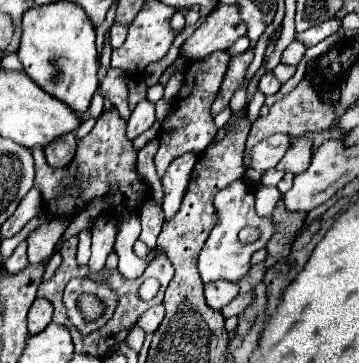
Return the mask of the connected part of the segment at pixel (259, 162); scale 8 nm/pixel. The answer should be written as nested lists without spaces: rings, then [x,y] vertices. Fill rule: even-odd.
[[[273,134],[265,140],[261,140],[261,144],[255,144],[249,150],[249,168],[257,170],[257,172],[267,172],[271,168],[275,168],[279,164],[279,160],[283,158],[283,154],[287,152],[291,140],[287,134]]]

